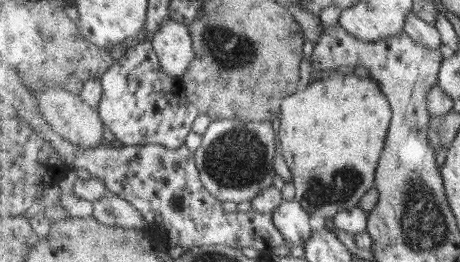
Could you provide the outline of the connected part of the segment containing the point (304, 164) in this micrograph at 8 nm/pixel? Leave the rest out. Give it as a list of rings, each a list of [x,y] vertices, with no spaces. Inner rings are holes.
[[[337,76],[310,82],[307,90],[285,97],[277,141],[279,151],[292,173],[295,200],[310,214],[318,213],[328,221],[338,212],[359,207],[365,193],[376,184],[376,172],[386,147],[393,113],[392,104],[379,84],[355,76]]]

